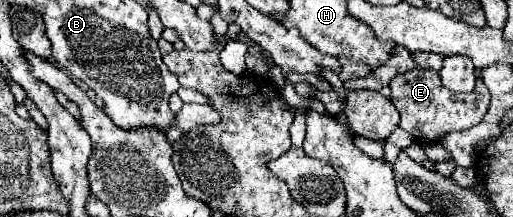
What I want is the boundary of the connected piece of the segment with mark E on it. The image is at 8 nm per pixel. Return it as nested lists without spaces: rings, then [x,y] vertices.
[[[413,69],[397,75],[391,83],[391,101],[401,115],[399,127],[413,135],[415,143],[429,145],[439,143],[439,139],[451,131],[465,131],[483,121],[483,115],[489,107],[489,91],[481,79],[475,83],[475,91],[471,93],[453,93],[441,85],[439,73],[431,69]]]

